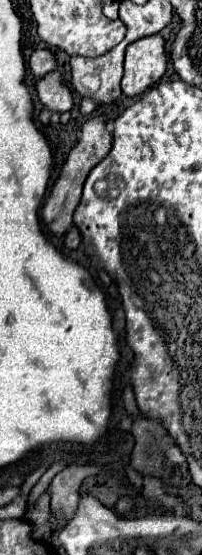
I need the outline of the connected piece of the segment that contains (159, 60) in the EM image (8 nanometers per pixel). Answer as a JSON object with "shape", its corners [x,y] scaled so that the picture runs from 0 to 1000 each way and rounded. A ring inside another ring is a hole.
{"shape":[[[738,63],[658,74],[619,92],[619,135],[599,160],[619,171],[668,175],[767,153],[827,124],[827,103],[797,63]]]}

